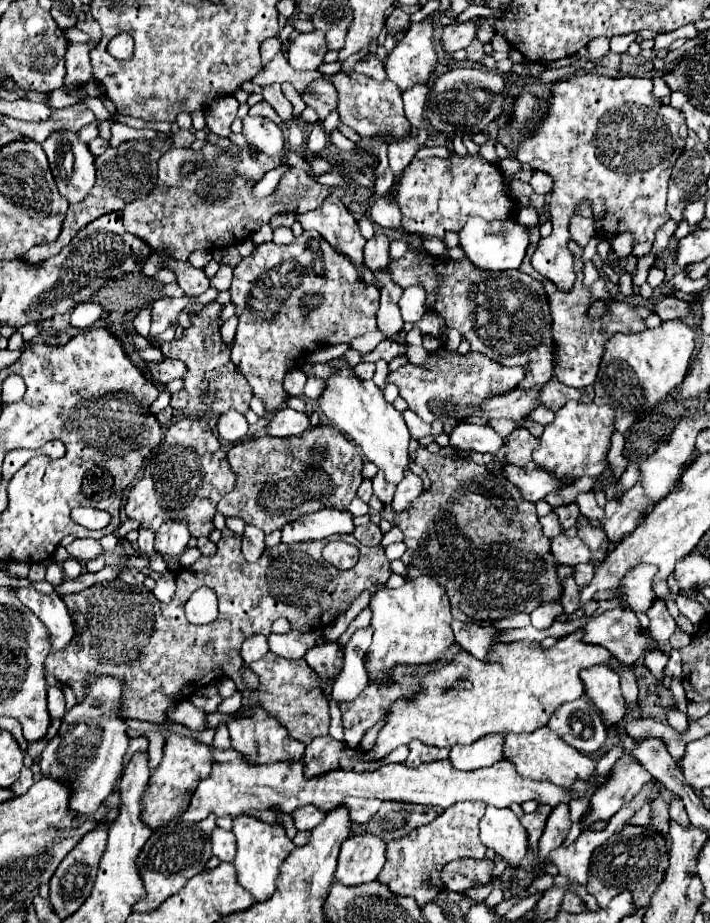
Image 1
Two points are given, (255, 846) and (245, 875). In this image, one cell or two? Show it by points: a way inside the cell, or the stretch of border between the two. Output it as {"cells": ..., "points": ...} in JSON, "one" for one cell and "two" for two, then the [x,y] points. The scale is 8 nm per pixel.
{"cells":"one","points":[[251,861]]}

